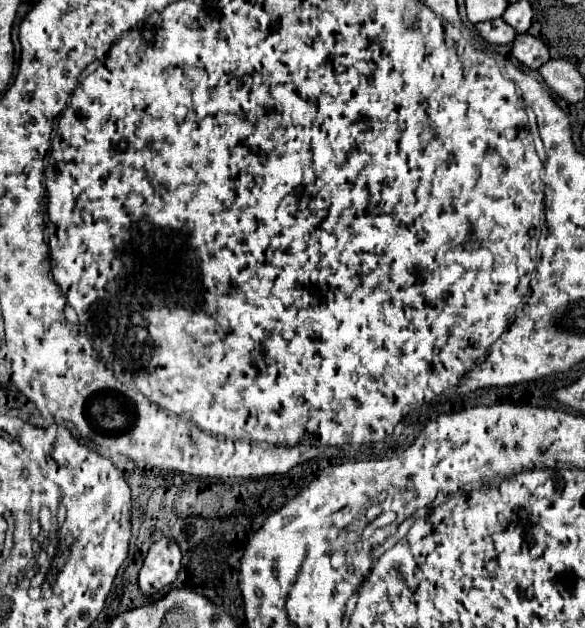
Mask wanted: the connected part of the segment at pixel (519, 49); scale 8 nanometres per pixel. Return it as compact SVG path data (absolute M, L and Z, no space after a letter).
M521 34L513 42L513 56L527 68L539 70L549 60L547 46L531 34Z

